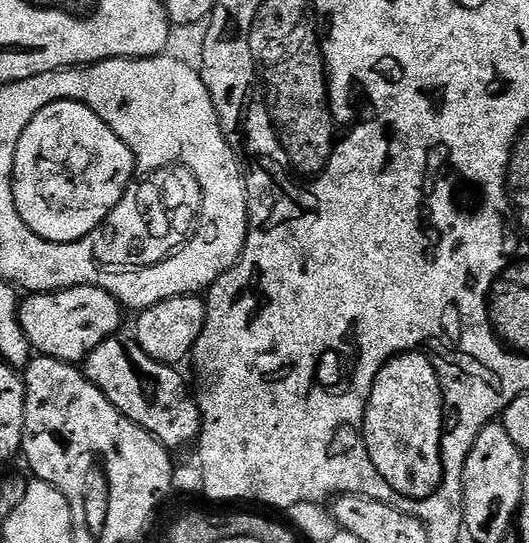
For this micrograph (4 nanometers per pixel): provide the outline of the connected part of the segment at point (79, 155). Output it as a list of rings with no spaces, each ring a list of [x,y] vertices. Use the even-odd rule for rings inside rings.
[[[64,100],[37,117],[17,153],[17,201],[44,240],[69,244],[104,223],[136,175],[134,152],[87,105]]]

